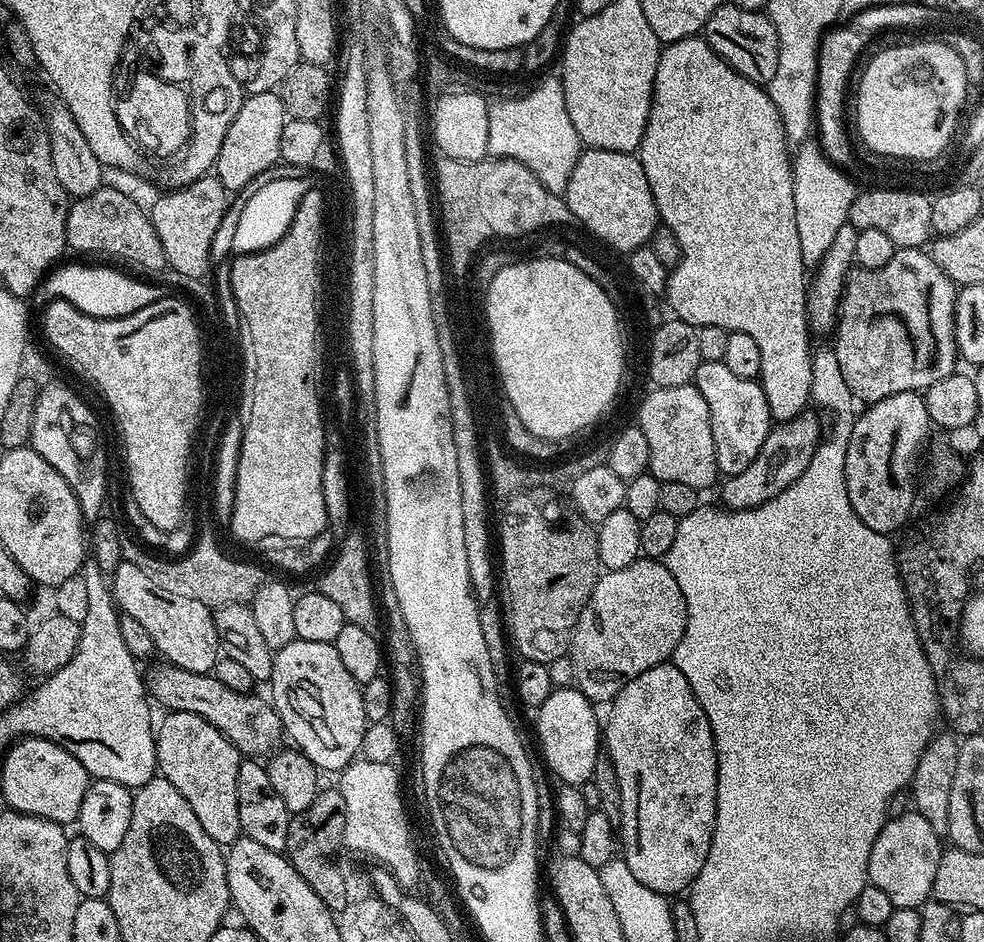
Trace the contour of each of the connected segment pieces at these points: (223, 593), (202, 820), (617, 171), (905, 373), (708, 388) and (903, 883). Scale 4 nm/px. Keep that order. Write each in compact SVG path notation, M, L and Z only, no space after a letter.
M204 530L200 541L193 546L192 553L181 560L159 560L148 553L151 551L147 547L141 546L135 539L132 540L124 538L120 541L123 559L134 562L134 566L141 570L146 570L146 574L150 574L150 578L154 578L154 582L158 582L162 590L170 590L170 594L182 594L182 598L194 598L194 602L202 602L213 610L231 604L248 604L266 580L266 575L264 576L258 565L247 564L244 560L231 560L219 548L221 545L211 530Z
M168 712L165 717L155 729L159 775L166 777L170 786L190 802L190 810L194 810L202 830L206 830L216 844L233 844L242 835L238 820L240 751L198 714Z
M585 147L562 193L577 221L581 220L598 239L621 254L643 248L658 227L654 194L640 168L639 155Z
M897 248L894 258L878 270L853 267L845 278L841 294L839 315L836 318L834 335L838 370L850 386L853 401L867 406L890 394L903 392L923 393L925 388L942 382L942 378L957 371L956 351L956 294L958 285L942 270L924 248Z
M723 360L703 361L698 366L694 383L702 398L706 398L706 406L710 410L717 473L724 478L742 474L742 470L746 470L746 466L758 458L762 442L766 442L774 427L763 386L759 379L738 378L738 374L732 373Z
M914 810L895 816L884 821L878 838L874 838L874 850L870 850L868 863L868 883L884 891L893 908L921 909L930 898L935 874L938 873L942 836Z

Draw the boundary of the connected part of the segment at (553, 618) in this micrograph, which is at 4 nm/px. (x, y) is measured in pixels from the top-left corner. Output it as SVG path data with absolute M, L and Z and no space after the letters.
M522 490L512 496L500 520L500 548L498 544L498 607L502 623L523 659L547 665L569 651L572 631L602 575L596 528L576 510L568 510L564 516L563 506L551 494L548 490Z

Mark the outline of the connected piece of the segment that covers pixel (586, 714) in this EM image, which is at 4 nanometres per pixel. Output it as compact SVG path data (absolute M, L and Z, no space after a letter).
M575 686L567 688L553 688L550 698L542 702L542 706L535 709L536 736L540 739L540 752L548 763L548 768L557 776L560 784L585 784L594 774L596 760L602 754L602 724L596 721L593 701L588 700Z

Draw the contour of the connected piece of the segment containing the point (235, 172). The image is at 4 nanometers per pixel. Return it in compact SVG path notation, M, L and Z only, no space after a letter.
M279 91L245 95L238 114L234 114L234 122L230 122L230 130L226 130L226 138L222 138L222 150L218 150L214 169L214 175L222 182L222 186L228 188L229 193L237 193L258 174L281 163L282 126L285 119L284 103Z

